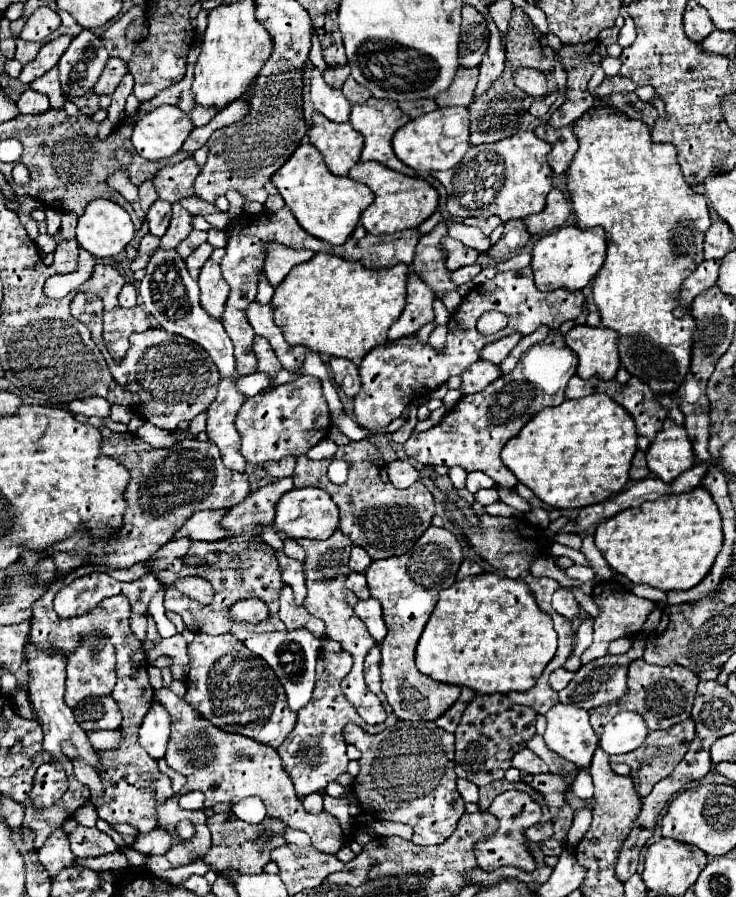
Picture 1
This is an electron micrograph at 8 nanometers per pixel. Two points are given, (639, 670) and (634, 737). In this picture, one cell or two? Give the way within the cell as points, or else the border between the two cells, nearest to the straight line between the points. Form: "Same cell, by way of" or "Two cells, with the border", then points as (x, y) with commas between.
Two cells, with the border (599, 737), (604, 727), (610, 722), (610, 719), (613, 719), (622, 711), (640, 714), (650, 731)

